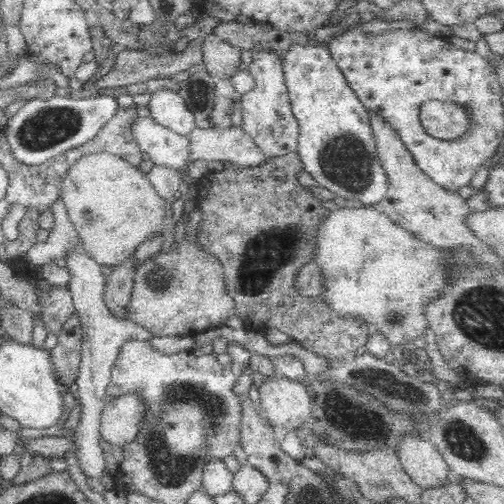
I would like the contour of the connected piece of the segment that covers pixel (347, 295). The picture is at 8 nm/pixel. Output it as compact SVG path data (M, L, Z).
M342 207L332 211L320 226L316 262L324 270L324 284L328 288L320 296L340 315L362 317L368 324L374 324L374 328L378 328L380 333L384 332L384 337L392 345L414 342L416 338L423 338L429 328L424 302L436 298L446 286L444 270L438 268L436 262L448 260L450 256L452 253L444 257L434 246L426 245L410 232L403 230L390 221L380 209Z

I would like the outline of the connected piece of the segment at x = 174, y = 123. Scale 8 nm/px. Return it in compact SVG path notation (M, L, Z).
M158 90L151 96L147 106L151 112L150 117L178 134L190 134L197 127L193 111L179 93Z

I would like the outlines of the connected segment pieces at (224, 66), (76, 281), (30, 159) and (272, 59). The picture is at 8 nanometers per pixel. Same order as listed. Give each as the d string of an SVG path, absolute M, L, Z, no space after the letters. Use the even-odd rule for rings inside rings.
M217 34L203 38L202 56L205 69L215 78L228 78L236 74L241 62L241 49L232 46Z
M79 242L71 249L66 256L68 260L68 272L70 280L68 289L73 296L75 311L80 315L82 327L84 327L84 338L82 341L81 363L79 366L76 383L78 385L78 401L81 405L81 415L79 423L75 428L75 450L77 456L77 464L82 473L87 478L101 481L106 490L114 488L114 476L106 475L107 463L104 458L102 447L100 446L101 430L100 418L102 408L107 402L106 386L110 382L110 370L114 366L114 360L118 356L118 350L124 342L130 339L150 340L158 338L142 326L127 320L119 320L115 318L106 303L104 303L104 276L101 266L99 266L85 250L85 246Z
M106 92L99 93L97 97L83 98L55 94L52 98L37 98L28 94L28 102L16 109L15 116L7 122L5 135L14 158L24 164L36 166L94 138L118 108L117 97Z
M252 48L254 60L248 71L254 79L252 90L241 94L242 100L242 128L256 143L256 146L267 157L284 156L296 151L299 137L299 122L294 116L289 92L283 71L283 59L271 48ZM274 126L282 128L282 134L274 134Z

